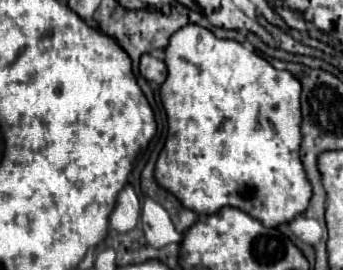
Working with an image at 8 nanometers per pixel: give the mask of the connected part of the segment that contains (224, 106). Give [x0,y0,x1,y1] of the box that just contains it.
[155,25,313,227]

